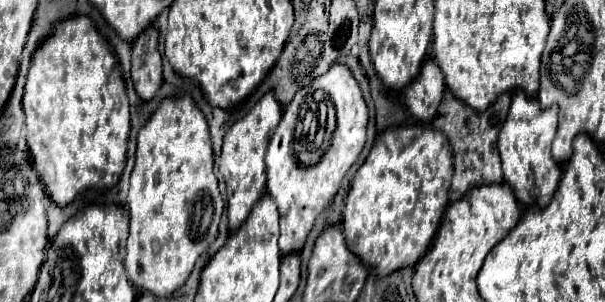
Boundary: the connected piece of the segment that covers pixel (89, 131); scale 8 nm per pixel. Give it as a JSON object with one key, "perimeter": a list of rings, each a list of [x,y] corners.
{"perimeter":[[[73,17],[57,23],[57,31],[43,41],[31,59],[23,95],[27,147],[33,169],[37,171],[51,201],[65,207],[85,189],[115,187],[123,169],[129,141],[129,101],[117,57],[107,41],[97,33],[89,17]]]}

